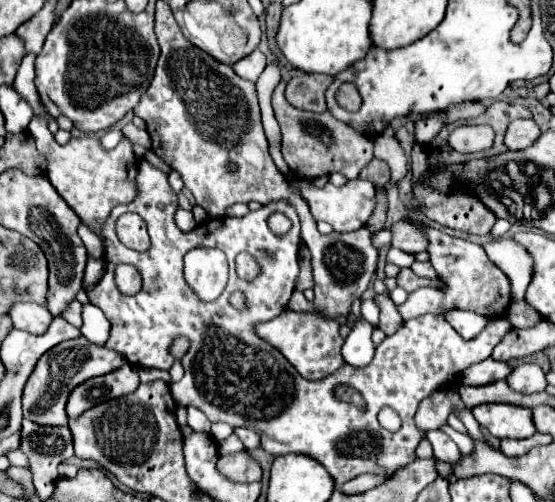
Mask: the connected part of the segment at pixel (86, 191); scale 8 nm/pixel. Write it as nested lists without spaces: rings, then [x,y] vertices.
[[[43,117],[31,119],[29,133],[35,137],[39,153],[47,159],[47,177],[51,185],[93,233],[99,235],[101,223],[107,221],[107,215],[115,205],[135,199],[137,159],[129,151],[123,153],[123,145],[117,145],[113,151],[103,151],[99,139],[95,137],[79,137],[71,139],[67,145],[59,145]]]

